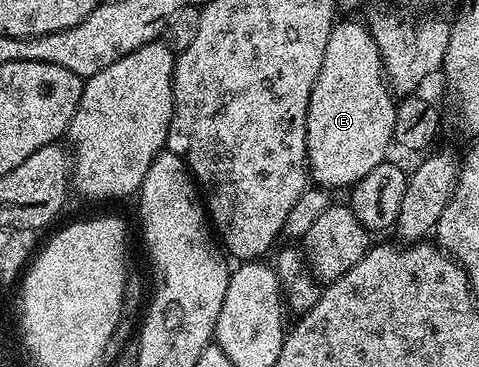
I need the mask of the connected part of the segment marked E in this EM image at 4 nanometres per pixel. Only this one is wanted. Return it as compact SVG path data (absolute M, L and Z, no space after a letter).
M336 22L329 33L329 45L325 45L325 61L321 61L321 73L313 85L307 110L307 169L312 184L336 189L350 188L365 173L377 169L388 158L387 150L393 147L395 138L395 104L393 92L387 86L379 46L370 30L362 22Z

